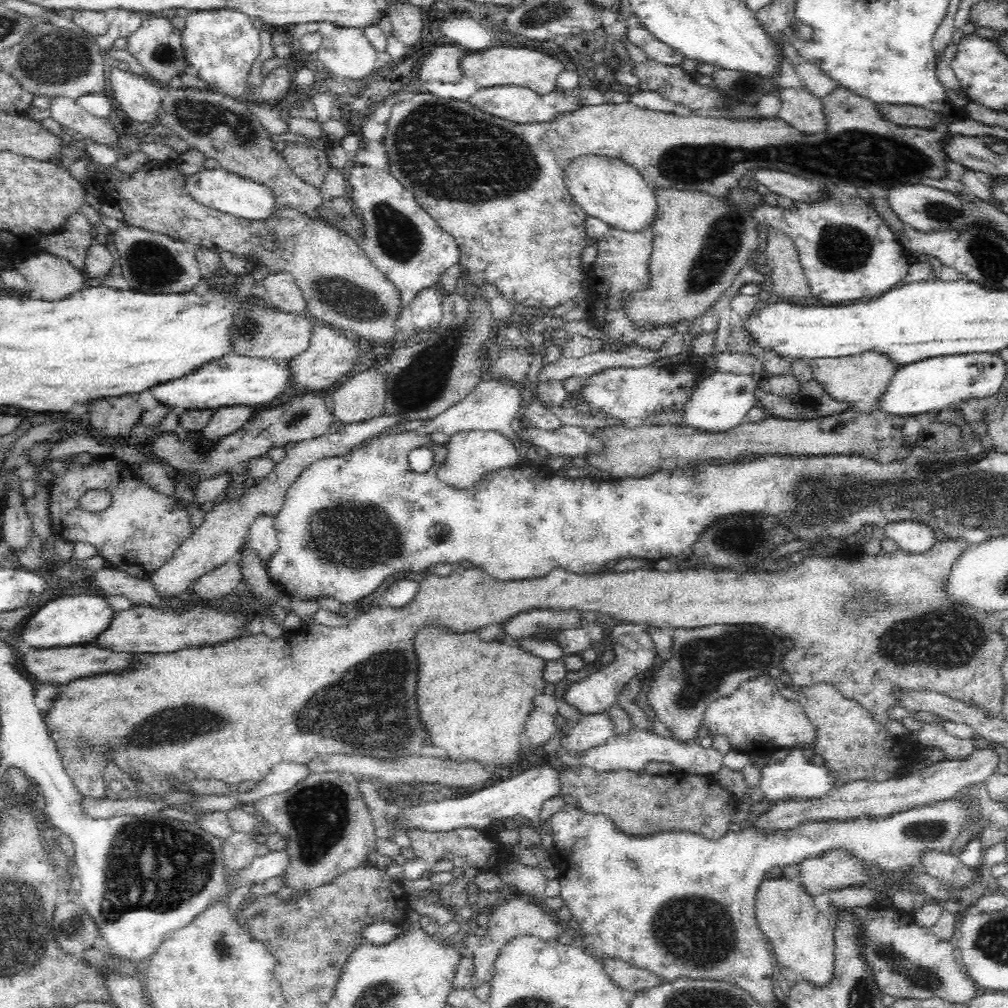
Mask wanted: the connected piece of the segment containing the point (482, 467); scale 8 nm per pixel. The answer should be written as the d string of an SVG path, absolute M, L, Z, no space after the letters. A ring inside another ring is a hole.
M462 431L449 436L449 439L446 446L447 460L437 472L437 479L444 484L465 489L473 485L474 481L486 471L515 467L521 464L518 450L514 448L512 440L502 435L500 431Z

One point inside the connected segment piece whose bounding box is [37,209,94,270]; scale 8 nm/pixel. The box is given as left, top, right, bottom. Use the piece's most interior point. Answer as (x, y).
(71, 242)

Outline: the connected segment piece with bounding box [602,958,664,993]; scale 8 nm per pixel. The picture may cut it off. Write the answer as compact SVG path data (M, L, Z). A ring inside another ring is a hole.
M616 958L602 960L606 972L609 973L614 983L626 990L626 992L642 992L644 989L657 987L664 980L652 971L638 968Z

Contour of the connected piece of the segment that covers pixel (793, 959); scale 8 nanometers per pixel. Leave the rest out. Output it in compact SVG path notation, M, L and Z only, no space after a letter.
M769 879L758 888L755 902L755 918L760 933L766 938L770 952L775 956L775 961L783 970L792 974L798 974L816 988L826 988L830 980L834 978L834 946L835 930L830 926L831 920L814 905L814 898L804 893L802 886L797 880Z

